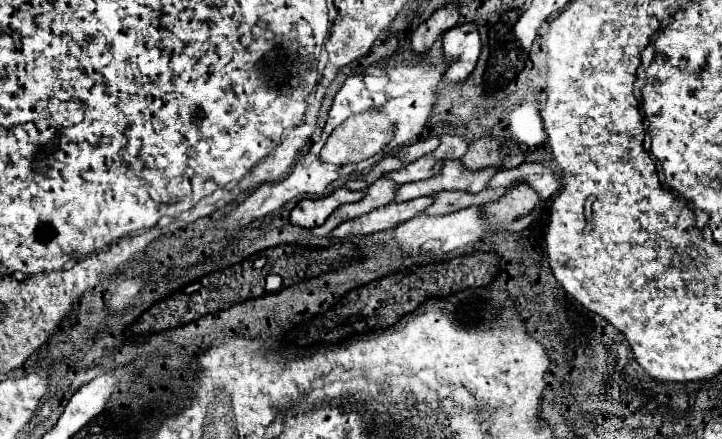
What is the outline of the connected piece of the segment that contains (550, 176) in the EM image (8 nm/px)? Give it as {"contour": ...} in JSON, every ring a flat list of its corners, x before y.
{"contour":[[522,163,520,167,510,169,510,171,498,171,488,181,488,187,490,189,498,189,498,187,510,189,520,183,530,183,530,187,540,195,542,201,550,199,560,187,558,177,548,167,544,167,540,163]]}

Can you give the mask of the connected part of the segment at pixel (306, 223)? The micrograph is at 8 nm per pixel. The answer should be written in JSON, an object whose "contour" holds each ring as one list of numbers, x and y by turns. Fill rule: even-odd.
{"contour":[[336,189,332,195,328,197,320,197,320,199,302,199,292,211,290,211,290,223,296,227,318,227,320,223,324,223,328,219,328,215,344,205,344,203,352,203,356,199,362,199,362,191,348,191,348,189]]}

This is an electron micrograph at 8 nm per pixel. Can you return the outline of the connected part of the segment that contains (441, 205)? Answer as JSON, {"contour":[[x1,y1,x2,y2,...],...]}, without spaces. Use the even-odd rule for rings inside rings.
{"contour":[[444,191,444,193,436,193,432,199,432,205,424,211,424,215,448,215,452,211,460,211,466,207,482,207,486,203,496,201,498,197,502,197,504,191,480,191,476,195,466,195,462,191]]}

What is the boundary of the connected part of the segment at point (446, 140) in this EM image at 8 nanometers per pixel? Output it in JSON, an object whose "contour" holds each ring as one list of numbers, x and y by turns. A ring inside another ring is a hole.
{"contour":[[442,135,438,149,432,153,436,161,446,161,446,159,460,159,464,151,468,149,468,141,462,137,454,135]]}

